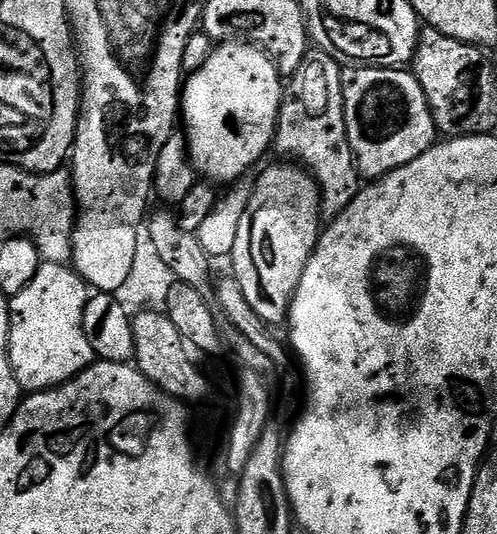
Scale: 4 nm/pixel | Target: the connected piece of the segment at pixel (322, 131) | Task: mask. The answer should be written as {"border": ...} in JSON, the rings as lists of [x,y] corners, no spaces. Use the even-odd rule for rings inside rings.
{"border":[[[319,48],[309,49],[307,56],[298,64],[298,72],[287,79],[284,88],[284,99],[280,105],[280,115],[276,121],[274,139],[275,153],[285,154],[285,159],[295,160],[301,167],[307,168],[316,185],[320,188],[320,208],[325,219],[337,218],[349,204],[353,202],[362,189],[360,171],[356,169],[356,158],[350,148],[350,140],[346,132],[346,116],[344,115],[344,84],[340,78],[341,63],[333,60],[332,55]]]}

